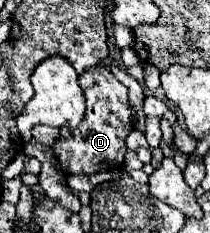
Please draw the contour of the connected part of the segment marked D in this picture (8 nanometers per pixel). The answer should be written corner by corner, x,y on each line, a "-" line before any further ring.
95,65
79,75
79,87
87,99
87,111
83,121
75,127
61,127
61,137
53,145
53,153
59,159
59,165
65,173
99,173
117,169
123,165
125,157
125,139
133,129
131,109
127,87
115,79
109,67

